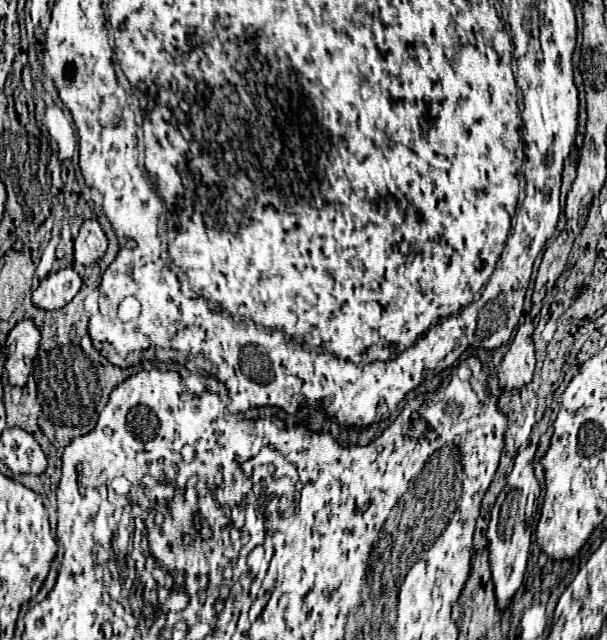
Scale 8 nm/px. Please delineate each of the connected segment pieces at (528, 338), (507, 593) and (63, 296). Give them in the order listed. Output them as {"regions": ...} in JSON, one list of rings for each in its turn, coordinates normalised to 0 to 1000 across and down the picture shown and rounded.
{"regions":[[[[867,500],[852,513],[845,534],[822,572],[822,603],[829,613],[858,606],[871,600],[881,575],[881,544],[878,544],[878,503]]],[[[868,697],[868,700],[855,703],[855,709],[848,716],[848,728],[845,728],[842,741],[835,744],[835,756],[809,797],[809,813],[806,813],[806,825],[802,825],[809,909],[812,909],[819,947],[825,956],[835,953],[845,928],[855,922],[855,916],[862,909],[868,872],[871,872],[875,822],[868,819],[865,788],[868,788],[868,775],[875,769],[881,769],[881,763],[885,763],[885,747],[878,741],[878,728],[875,728],[878,713],[881,713],[881,697]]],[[[104,419],[84,428],[77,438],[68,438],[64,450],[54,456],[51,469],[68,484],[94,484],[124,466],[133,450],[133,431],[120,419]]]]}

